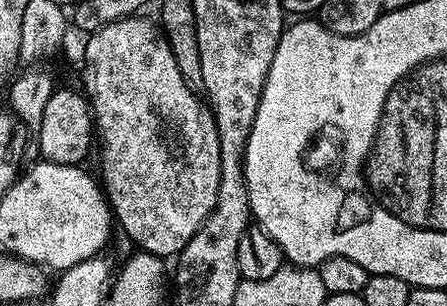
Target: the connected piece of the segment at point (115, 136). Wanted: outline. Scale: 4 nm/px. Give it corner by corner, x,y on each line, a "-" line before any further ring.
136,16
121,18
118,22
92,31
88,35
89,39
83,42
83,67
85,66
85,86
83,93
89,99
89,105
93,111
96,127
104,127
104,135
99,142
108,142
108,160
105,165
110,172
103,179
103,190
113,190
113,195
107,199
108,202
117,203
117,207
112,210
116,223
117,220
125,229
125,234
133,242
138,242
140,249
146,254
153,254
162,260
172,259
180,255
185,249
185,245
195,237
197,231
208,223
210,215
217,207
217,197
221,187
221,167
223,165
223,155
221,152
221,141
217,135
217,123
214,115
203,105
202,99
191,94
190,89
183,84
179,67
176,64
173,51
165,50
165,46
154,42
152,37
141,27

